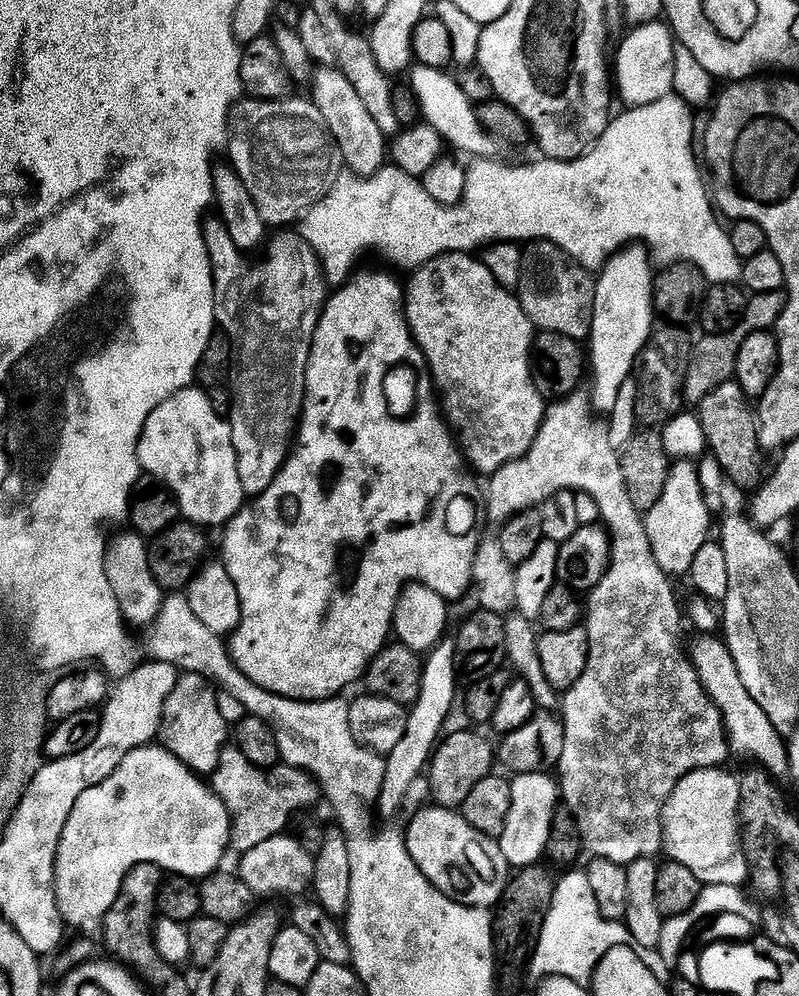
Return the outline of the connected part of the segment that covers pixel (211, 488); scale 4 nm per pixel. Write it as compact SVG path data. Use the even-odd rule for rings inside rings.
M199 386L177 388L173 390L169 396L157 399L156 403L149 407L148 416L140 425L140 434L135 437L134 440L134 458L139 462L141 469L143 469L145 473L149 472L154 479L161 480L161 482L172 491L172 496L176 499L177 506L180 507L181 514L179 515L183 517L185 521L191 521L193 524L199 526L209 526L208 524L217 524L217 526L223 525L235 512L241 511L242 503L240 504L240 500L243 501L245 499L242 486L238 482L236 455L234 454L232 439L230 438L230 432L228 430L228 422L221 413L219 416L216 412L219 412L217 405L213 404L212 401L208 399L203 388Z

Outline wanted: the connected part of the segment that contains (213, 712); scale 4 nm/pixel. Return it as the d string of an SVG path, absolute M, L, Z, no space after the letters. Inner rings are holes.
M187 672L182 678L184 696L173 694L164 699L159 735L163 747L179 763L196 774L211 774L220 761L220 750L230 736L230 726L216 708L216 690L204 676Z

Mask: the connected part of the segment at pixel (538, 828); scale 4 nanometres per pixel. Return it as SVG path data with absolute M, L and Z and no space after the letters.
M518 772L510 780L510 814L499 836L500 849L509 865L523 866L537 863L544 856L544 847L550 838L552 822L558 815L558 784L543 772Z

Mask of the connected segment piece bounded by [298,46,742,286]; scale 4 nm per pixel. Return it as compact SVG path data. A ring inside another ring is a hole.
M678 46L674 50L672 91L662 98L654 98L654 102L625 107L625 112L620 112L617 116L615 113L594 146L578 158L540 158L537 164L514 164L510 168L498 164L498 160L494 158L473 159L464 169L463 199L455 206L439 204L423 189L417 177L408 176L395 166L382 166L368 176L342 174L322 201L324 252L318 236L320 226L313 218L299 221L299 235L307 239L308 245L316 253L322 252L319 257L321 269L325 277L331 283L333 280L333 285L336 286L348 279L355 269L352 267L355 266L356 259L363 252L377 252L382 259L393 264L393 269L411 270L444 252L471 253L476 250L472 248L479 249L502 240L549 240L589 270L599 269L607 257L619 252L621 248L633 242L643 242L657 261L690 263L712 284L739 281L742 262L738 254L734 254L734 246L730 246L727 227L716 221L717 213L714 211L705 177L704 180L700 177L700 168L692 153L692 112L688 109L688 104L704 104L708 99L709 103L714 96L712 84L713 76L702 66L698 66L698 58L694 58L690 50Z

